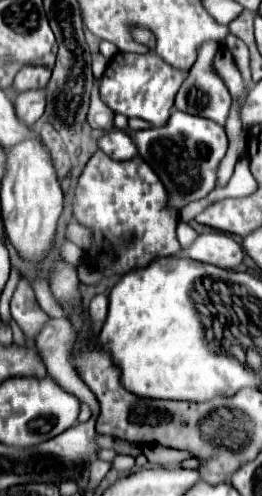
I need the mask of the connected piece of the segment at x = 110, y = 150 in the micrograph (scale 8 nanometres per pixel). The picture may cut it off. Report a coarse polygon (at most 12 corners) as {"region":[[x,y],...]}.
{"region":[[120,130],[98,140],[98,148],[112,160],[138,154],[132,138]]}

